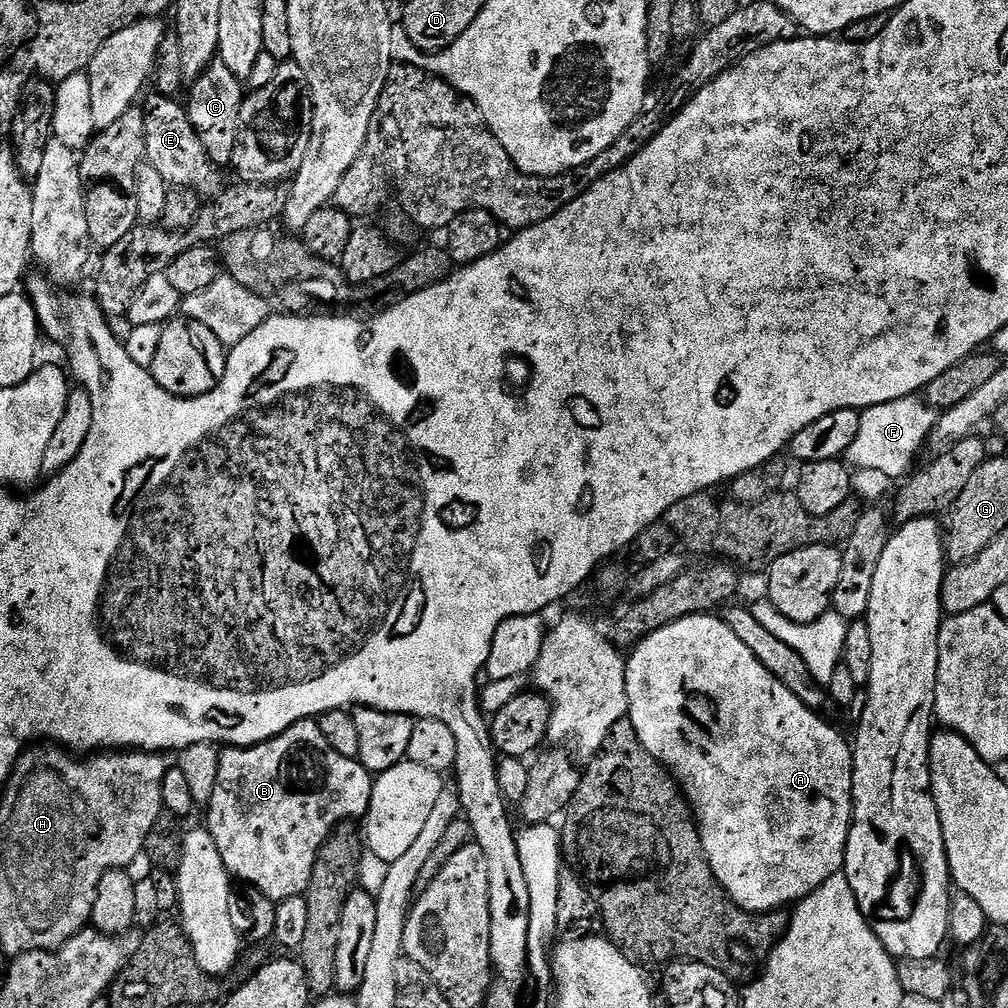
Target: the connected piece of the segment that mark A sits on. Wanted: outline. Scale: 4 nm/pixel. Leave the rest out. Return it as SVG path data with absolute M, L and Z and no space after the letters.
M716 614L702 616L687 616L678 622L670 622L670 626L662 626L662 630L654 630L641 644L631 649L624 669L626 678L626 694L628 695L628 715L634 730L643 746L656 761L672 774L673 780L680 786L683 799L690 805L691 815L698 825L700 844L712 867L712 873L717 885L726 890L726 894L739 908L753 914L767 914L777 910L787 909L797 902L806 899L822 882L837 875L843 869L846 842L852 829L852 748L840 737L836 728L831 728L826 721L813 709L807 708L796 695L724 624L723 619Z

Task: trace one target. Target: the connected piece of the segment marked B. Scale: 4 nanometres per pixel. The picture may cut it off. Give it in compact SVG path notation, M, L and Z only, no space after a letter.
M315 719L299 720L294 726L290 726L281 734L273 736L270 740L263 740L261 744L251 746L228 746L220 753L218 762L218 782L214 782L214 794L207 805L208 821L206 827L208 833L214 838L214 846L218 846L218 854L222 854L222 862L226 866L229 876L245 885L262 890L266 898L274 901L282 901L286 898L303 896L308 891L308 883L314 870L314 862L322 850L322 846L327 842L329 836L345 822L356 822L356 819L367 817L368 807L372 801L372 786L374 783L373 773L367 772L360 764L359 759L351 760L342 758L326 738L322 738L322 730Z

